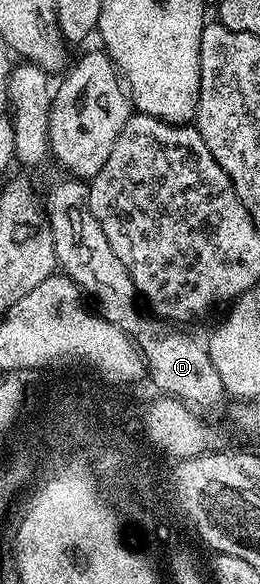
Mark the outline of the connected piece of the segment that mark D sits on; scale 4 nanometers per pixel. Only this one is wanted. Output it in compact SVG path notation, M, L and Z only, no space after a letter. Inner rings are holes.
M74 176L62 177L48 188L47 198L45 194L47 223L53 232L58 269L72 278L84 295L91 297L92 294L96 302L94 305L103 317L131 337L143 355L149 378L151 374L159 389L156 391L180 398L188 406L203 412L217 409L225 399L225 391L206 345L198 342L193 335L186 334L183 331L186 329L176 328L170 321L139 311L139 289L133 284L129 272L125 272L125 264L117 260L105 232L101 232L101 224L97 224L97 216L93 216L89 208L88 183Z

